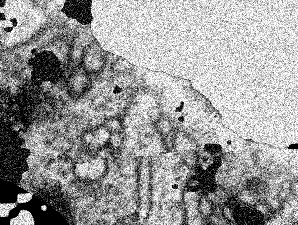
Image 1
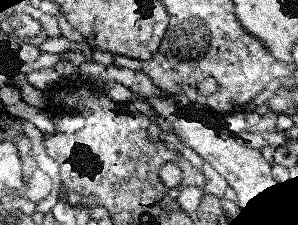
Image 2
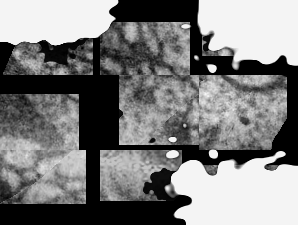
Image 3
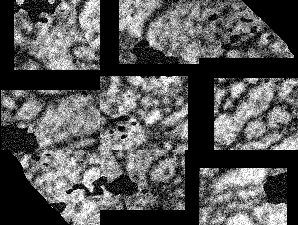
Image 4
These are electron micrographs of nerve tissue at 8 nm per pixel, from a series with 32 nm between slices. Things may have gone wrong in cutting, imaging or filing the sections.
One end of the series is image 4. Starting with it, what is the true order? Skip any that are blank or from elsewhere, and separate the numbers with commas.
4, 1, 2, 3

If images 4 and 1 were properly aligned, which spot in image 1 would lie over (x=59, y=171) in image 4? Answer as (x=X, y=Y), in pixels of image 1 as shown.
(x=113, y=198)

